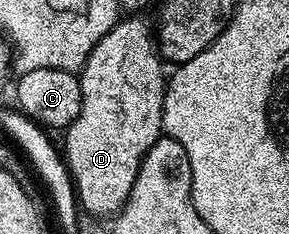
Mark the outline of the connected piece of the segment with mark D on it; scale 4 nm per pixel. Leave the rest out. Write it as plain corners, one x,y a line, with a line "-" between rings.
142,17
119,18
113,29
100,37
86,59
80,72
82,108
76,121
72,121
64,131
64,160
73,179
77,202
85,214
95,217
117,216
132,193
136,173
148,149
152,149
154,142
163,138
162,106
168,78
165,69
164,60
158,53
155,28
151,24
149,27

